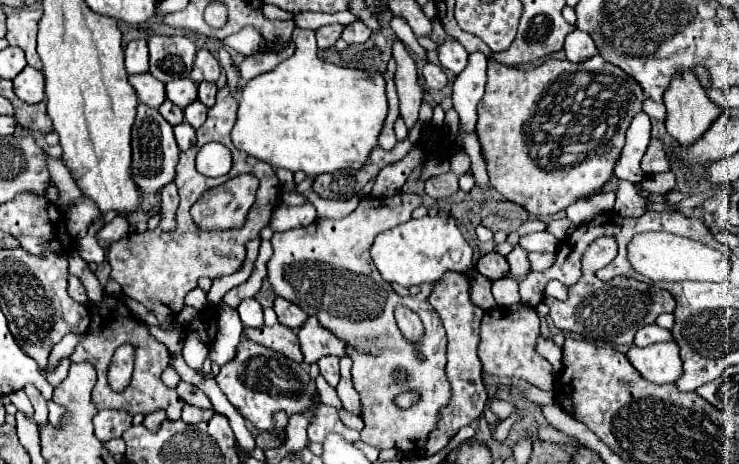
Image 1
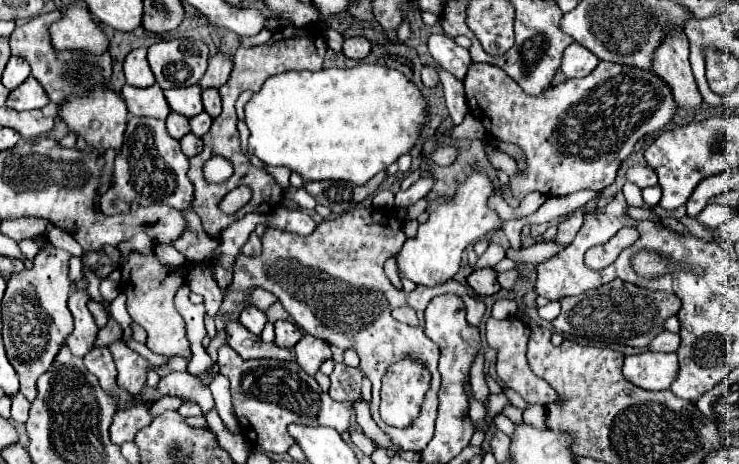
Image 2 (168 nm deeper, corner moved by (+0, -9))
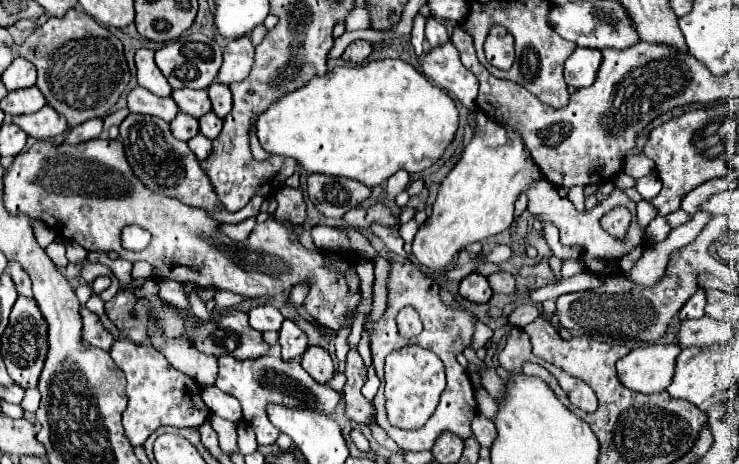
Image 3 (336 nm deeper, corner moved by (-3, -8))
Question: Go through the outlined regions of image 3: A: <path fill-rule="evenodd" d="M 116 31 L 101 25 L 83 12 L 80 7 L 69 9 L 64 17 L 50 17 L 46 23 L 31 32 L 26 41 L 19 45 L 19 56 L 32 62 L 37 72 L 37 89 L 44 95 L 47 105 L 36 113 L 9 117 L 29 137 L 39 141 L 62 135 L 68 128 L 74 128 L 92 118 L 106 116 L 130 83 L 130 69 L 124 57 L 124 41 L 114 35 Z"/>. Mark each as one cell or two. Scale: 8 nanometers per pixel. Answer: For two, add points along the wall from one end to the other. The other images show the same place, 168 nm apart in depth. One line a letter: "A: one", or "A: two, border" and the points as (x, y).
A: two, border (47, 105), (49, 104), (60, 112), (65, 117), (69, 127)

